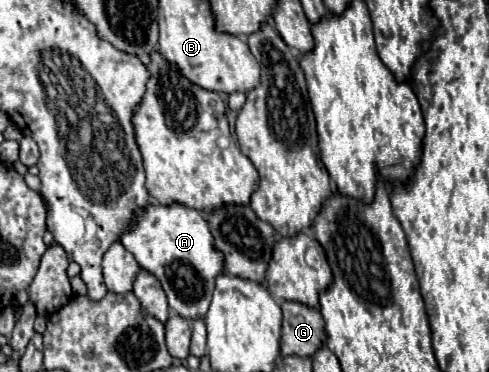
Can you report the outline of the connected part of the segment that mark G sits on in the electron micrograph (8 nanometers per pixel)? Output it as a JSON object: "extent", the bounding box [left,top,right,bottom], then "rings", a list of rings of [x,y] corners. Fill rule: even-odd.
{"extent":[282,302,326,356],"rings":[[[282,302],[282,312],[282,356],[314,356],[326,344],[322,314],[298,302]]]}

